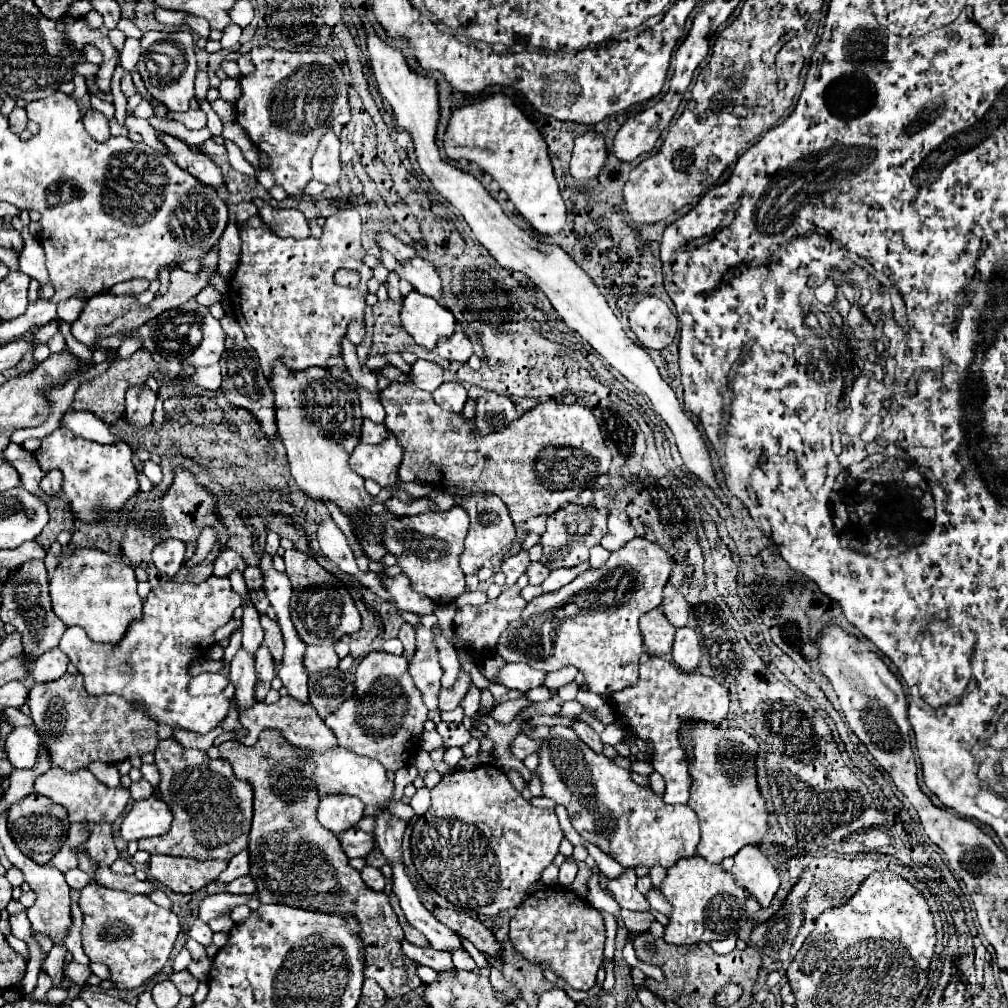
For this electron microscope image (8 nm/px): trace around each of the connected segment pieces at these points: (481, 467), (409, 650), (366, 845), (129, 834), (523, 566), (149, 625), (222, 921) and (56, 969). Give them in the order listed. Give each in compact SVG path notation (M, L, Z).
M409 378L407 382L393 380L385 390L381 390L381 404L387 412L385 426L405 448L403 462L399 468L399 478L403 482L419 480L437 490L459 488L469 494L497 494L509 508L515 526L539 514L553 514L557 508L577 498L585 488L591 488L601 474L607 474L611 466L613 456L593 410L577 402L539 402L535 408L527 410L521 418L513 420L513 424L505 426L501 432L491 432L485 436L481 436L481 432L473 428L473 420L465 420L463 414L453 414L439 408L433 402L431 394L419 390Z
M403 624L401 626L401 632L399 632L399 638L401 638L403 646L405 646L403 656L405 656L407 662L411 662L413 652L415 652L415 630L413 630L413 626L411 624Z
M349 828L341 834L337 834L339 842L341 842L341 848L343 852L349 856L349 858L355 858L355 856L367 856L371 850L373 850L373 836L363 832L363 830L357 830L357 828Z
M149 796L145 800L133 802L133 808L121 824L121 836L127 842L151 836L165 836L171 822L173 812L169 812L169 804L165 804L157 796Z
M521 550L521 552L517 552L515 556L503 560L501 570L503 570L505 576L507 576L507 586L515 584L517 578L519 578L521 574L525 574L529 562L531 562L531 560L529 560L529 552L527 552L527 550Z
M209 576L201 584L167 580L149 592L143 602L141 620L133 620L129 632L117 644L97 644L89 640L83 628L73 626L65 630L59 648L77 666L89 694L119 694L157 724L207 734L227 716L229 700L225 696L193 698L189 694L189 666L195 660L207 658L215 642L215 630L231 620L237 606L241 606L241 596L233 592L229 578Z
M219 918L219 920L209 922L209 928L213 932L223 932L223 934L229 934L233 930L233 926L235 926L235 922L231 918Z
M54 945L53 950L47 954L47 958L43 962L43 970L53 978L53 986L59 990L67 990L61 984L61 970L63 970L66 952L66 947Z

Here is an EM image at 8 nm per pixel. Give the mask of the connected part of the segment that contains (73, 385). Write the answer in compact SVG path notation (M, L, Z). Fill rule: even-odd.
M105 360L101 364L95 364L93 368L77 374L75 378L71 378L71 382L67 382L63 388L53 388L53 390L47 390L47 398L51 400L51 412L49 412L49 418L45 420L45 424L41 424L39 428L19 428L19 430L13 430L9 440L11 442L17 442L17 444L23 444L27 438L45 438L47 434L51 434L63 414L71 408L73 404L73 396L77 392L77 388L83 384L83 382L89 382L93 380L93 376L101 376L103 372L107 372L109 368L113 366L113 360Z

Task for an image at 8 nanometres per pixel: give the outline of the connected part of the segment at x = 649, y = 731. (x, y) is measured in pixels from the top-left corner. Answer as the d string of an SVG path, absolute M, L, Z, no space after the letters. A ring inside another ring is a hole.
M651 656L647 662L643 662L639 666L639 682L631 688L627 688L627 710L629 712L641 712L641 714L629 714L629 722L631 724L637 724L643 722L643 736L639 736L641 740L651 740L655 744L655 772L659 772L665 782L667 782L667 788L665 788L665 794L663 794L663 800L667 804L687 804L689 800L689 772L687 772L687 760L685 760L685 750L681 748L679 740L677 740L677 732L679 732L679 722L681 720L709 720L709 722L715 722L719 724L725 716L727 716L727 708L729 704L729 696L727 696L727 690L717 684L713 678L709 676L703 676L703 674L697 674L697 672L681 672L677 666L673 666L671 662L667 662L665 658L659 658L659 656Z

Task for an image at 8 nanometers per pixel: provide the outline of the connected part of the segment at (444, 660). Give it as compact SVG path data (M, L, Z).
M435 630L435 644L439 648L439 664L443 668L443 678L441 678L441 686L443 688L453 688L453 684L457 682L457 672L461 672L455 648L451 642L447 642L441 636L441 630Z

